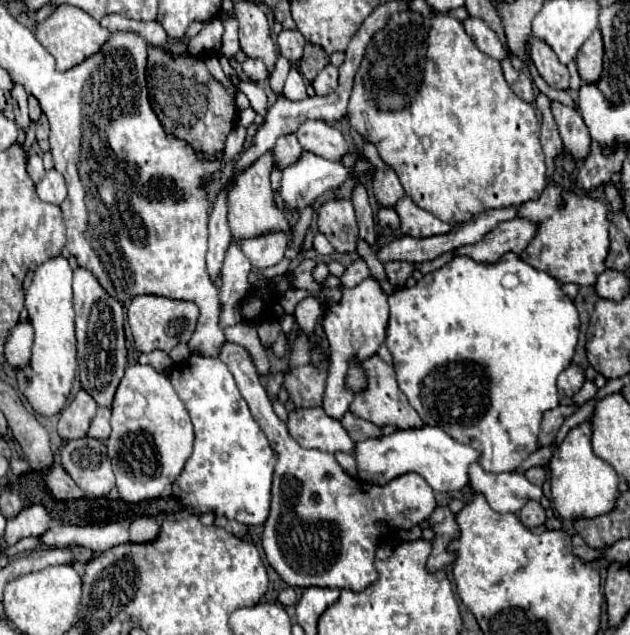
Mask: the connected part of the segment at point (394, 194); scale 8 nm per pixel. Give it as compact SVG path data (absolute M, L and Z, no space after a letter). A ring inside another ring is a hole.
M365 142L363 158L371 160L371 164L375 164L375 176L373 176L375 200L379 202L379 206L395 206L397 200L401 200L405 196L405 190L403 190L395 170L379 158L377 148L371 142Z

